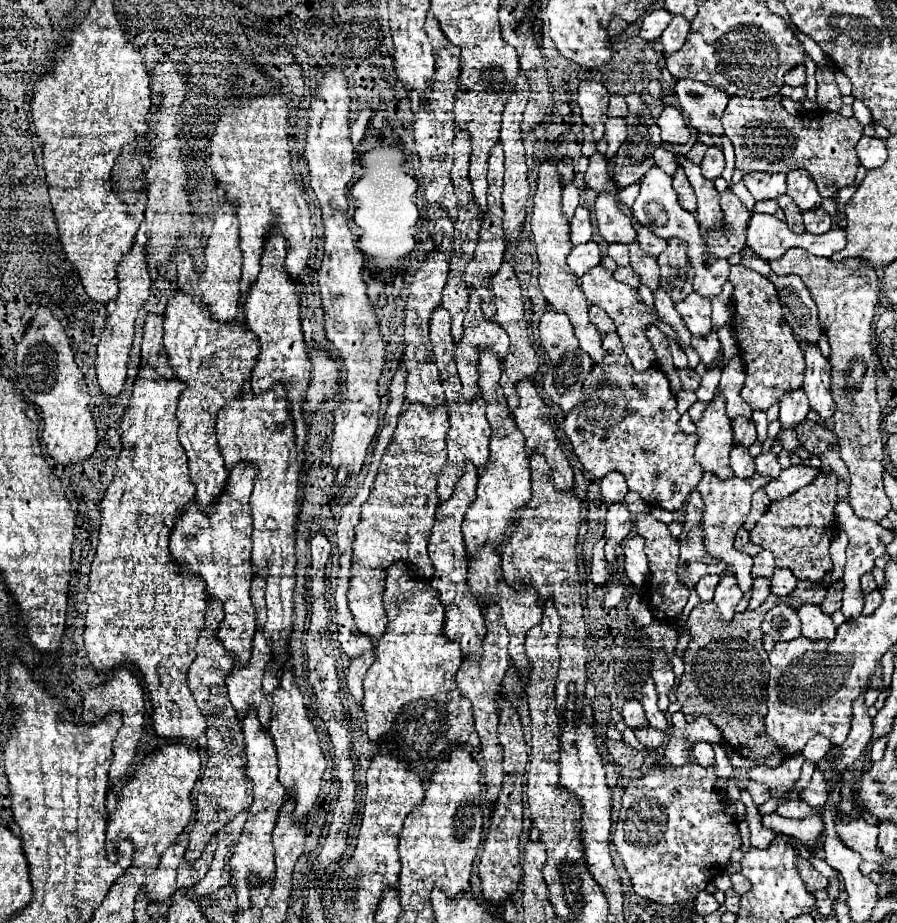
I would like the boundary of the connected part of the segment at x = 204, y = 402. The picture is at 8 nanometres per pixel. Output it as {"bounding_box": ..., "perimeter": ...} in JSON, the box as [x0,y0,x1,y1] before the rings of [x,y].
{"bounding_box":[163,291,259,507],"perimeter":[[[175,291],[169,297],[163,327],[163,343],[169,353],[171,367],[187,385],[177,407],[177,419],[181,421],[179,441],[185,447],[191,479],[197,487],[195,501],[199,507],[211,507],[227,483],[227,469],[215,433],[217,413],[227,401],[247,389],[247,379],[251,377],[251,369],[259,353],[259,339],[251,329],[247,329],[247,325],[239,325],[239,319],[233,319],[231,325],[217,321],[197,295],[183,291]]]}

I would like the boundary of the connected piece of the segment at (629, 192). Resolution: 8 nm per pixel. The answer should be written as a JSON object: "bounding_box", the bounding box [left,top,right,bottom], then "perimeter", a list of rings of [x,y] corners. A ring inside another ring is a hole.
{"bounding_box":[619,183,639,207],"perimeter":[[[635,183],[635,185],[631,185],[631,187],[621,189],[621,191],[619,191],[619,199],[621,199],[621,203],[623,203],[623,205],[631,207],[631,205],[633,205],[633,201],[635,201],[635,197],[637,197],[637,193],[639,193],[639,185]]]}

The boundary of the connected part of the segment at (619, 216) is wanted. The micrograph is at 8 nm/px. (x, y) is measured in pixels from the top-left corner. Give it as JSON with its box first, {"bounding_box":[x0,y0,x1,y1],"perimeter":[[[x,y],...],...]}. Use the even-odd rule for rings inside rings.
{"bounding_box":[595,191,635,243],"perimeter":[[[617,191],[599,193],[595,199],[595,215],[599,233],[607,243],[631,243],[635,239],[635,229],[631,225],[631,217],[623,215],[617,203]]]}

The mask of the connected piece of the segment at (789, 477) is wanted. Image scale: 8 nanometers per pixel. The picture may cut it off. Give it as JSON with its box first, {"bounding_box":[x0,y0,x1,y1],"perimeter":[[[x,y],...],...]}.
{"bounding_box":[765,465,819,501],"perimeter":[[[793,465],[789,469],[783,469],[781,475],[765,487],[765,493],[767,493],[769,501],[781,501],[783,497],[795,493],[797,489],[809,485],[817,477],[817,473],[819,473],[819,469],[815,469],[815,467],[807,467],[807,465],[795,467]]]}

